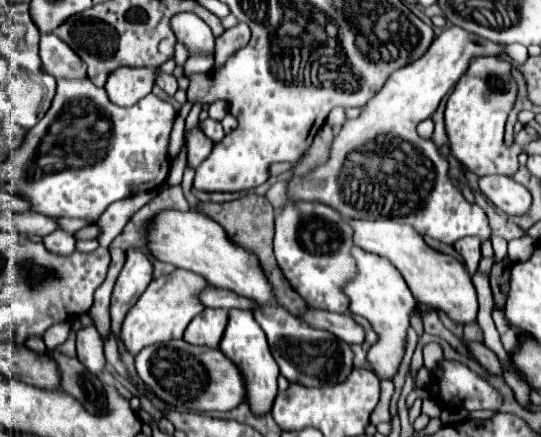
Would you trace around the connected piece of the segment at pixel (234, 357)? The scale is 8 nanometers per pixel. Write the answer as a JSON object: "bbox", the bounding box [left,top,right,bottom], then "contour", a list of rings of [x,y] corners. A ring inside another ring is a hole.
{"bbox":[220,309,280,415],"contour":[[[230,309],[230,319],[228,319],[228,325],[226,325],[224,337],[220,341],[220,351],[230,361],[236,361],[236,365],[240,365],[240,369],[244,369],[244,379],[248,381],[248,403],[250,403],[250,409],[256,415],[268,413],[272,403],[274,403],[274,397],[278,393],[276,379],[278,379],[280,373],[278,373],[278,365],[276,365],[276,361],[274,361],[274,357],[270,353],[266,335],[260,329],[260,325],[254,321],[250,311]]]}

